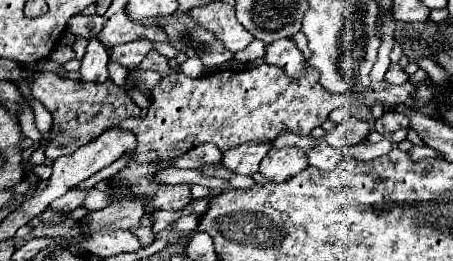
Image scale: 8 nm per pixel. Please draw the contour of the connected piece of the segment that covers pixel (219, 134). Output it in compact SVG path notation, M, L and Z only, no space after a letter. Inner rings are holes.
M150 51L144 61L136 67L140 71L158 71L162 81L152 89L152 105L144 119L126 119L118 123L118 129L128 129L136 135L136 149L124 153L132 155L128 165L108 179L110 185L110 203L118 199L130 197L146 197L144 213L152 215L156 211L180 211L190 205L192 185L166 185L156 181L156 173L172 165L176 157L186 155L190 149L214 143L220 151L238 147L242 143L264 143L276 139L282 131L292 131L298 135L310 135L314 127L320 127L330 111L342 105L366 105L372 107L382 103L386 109L394 109L396 105L406 103L410 97L412 83L390 85L388 81L372 83L364 93L330 93L322 87L318 71L310 65L304 67L302 75L288 77L282 67L262 63L254 69L234 71L234 69L218 69L210 75L190 79L186 75L178 75L170 69L168 59L158 51Z

